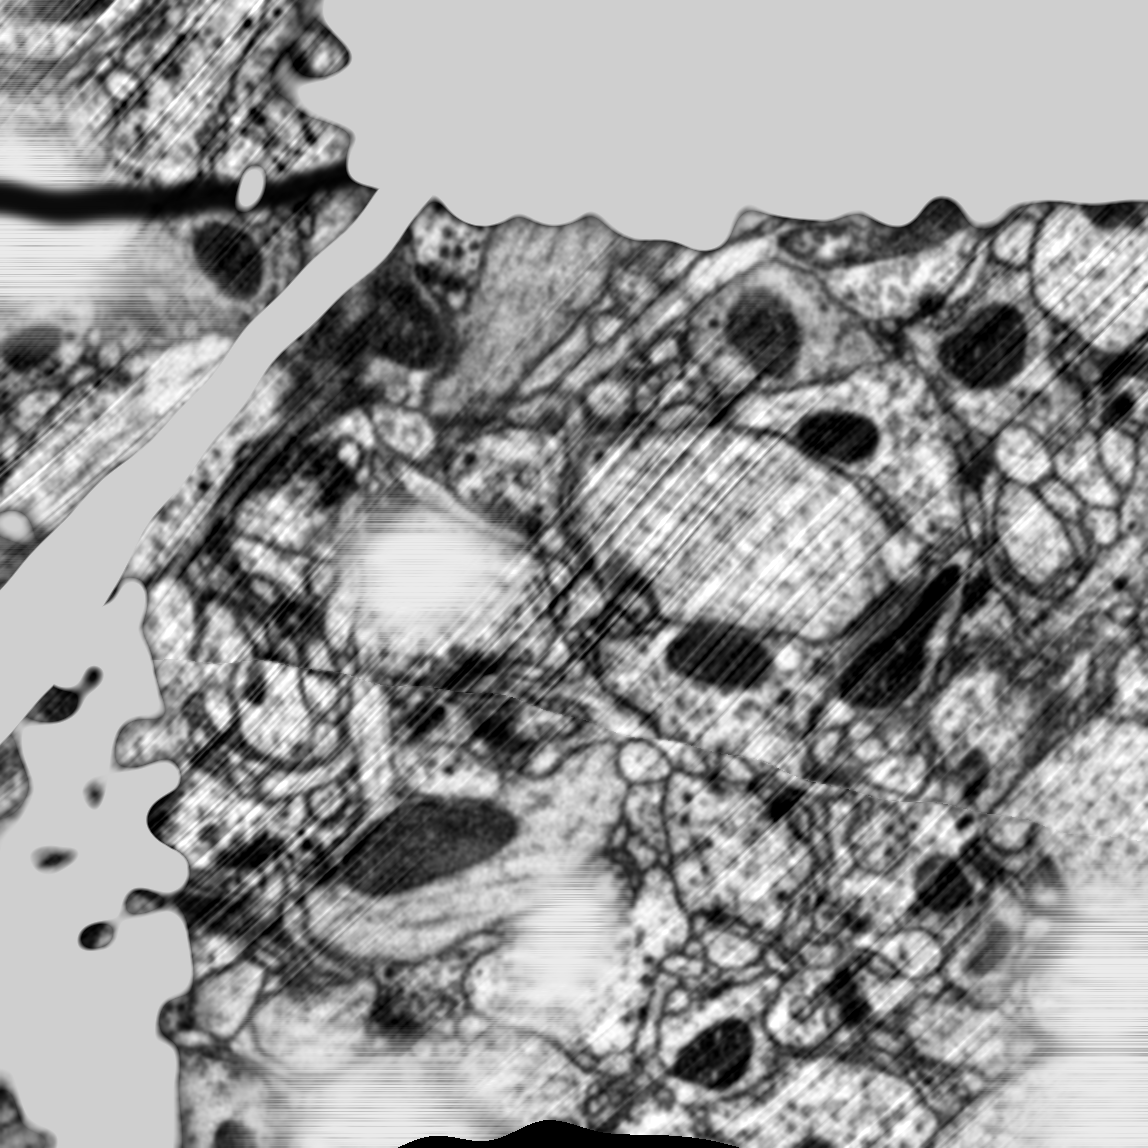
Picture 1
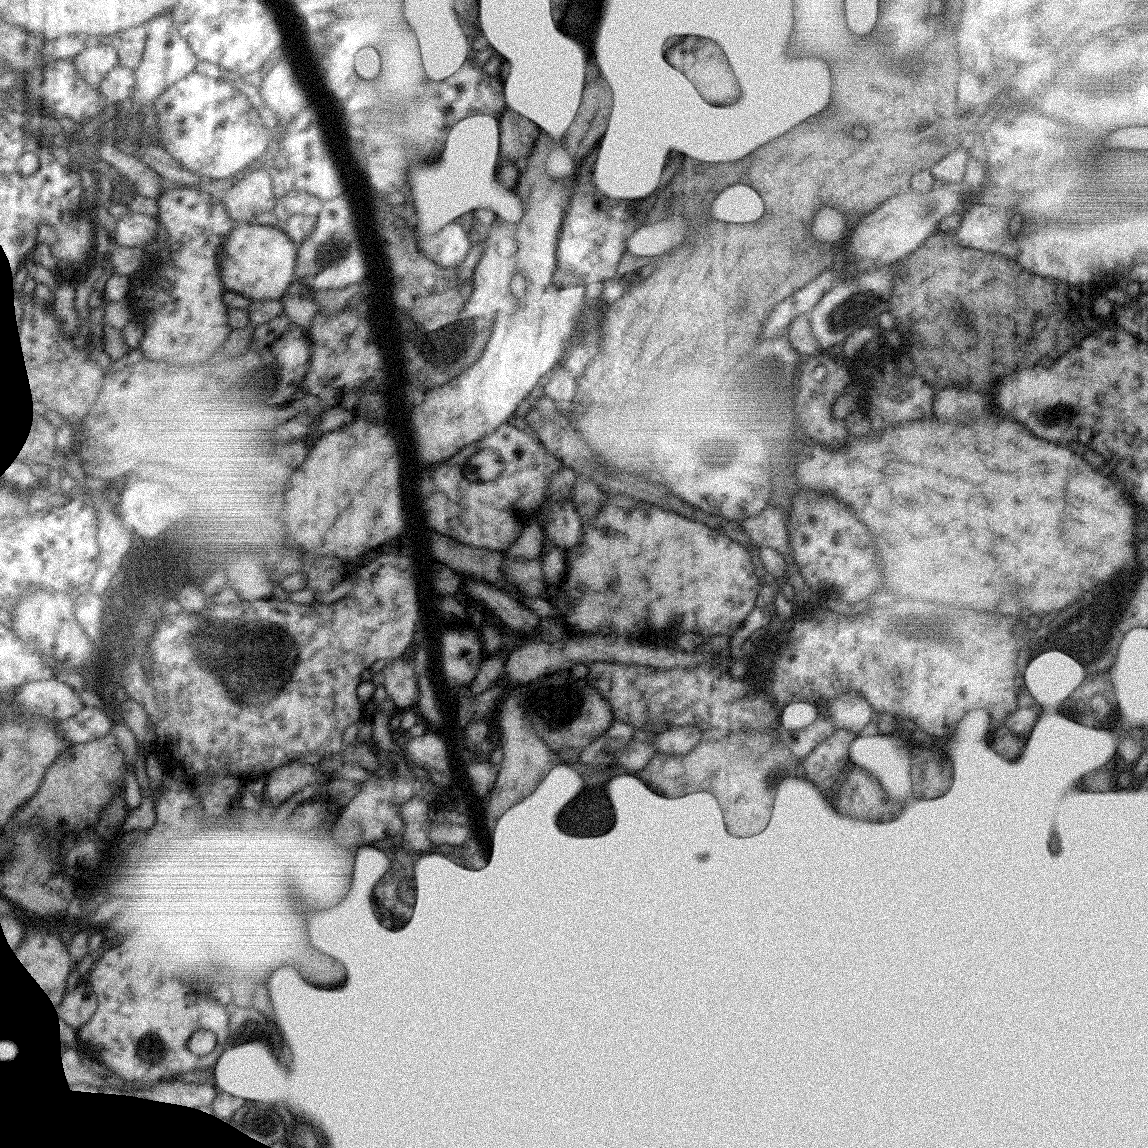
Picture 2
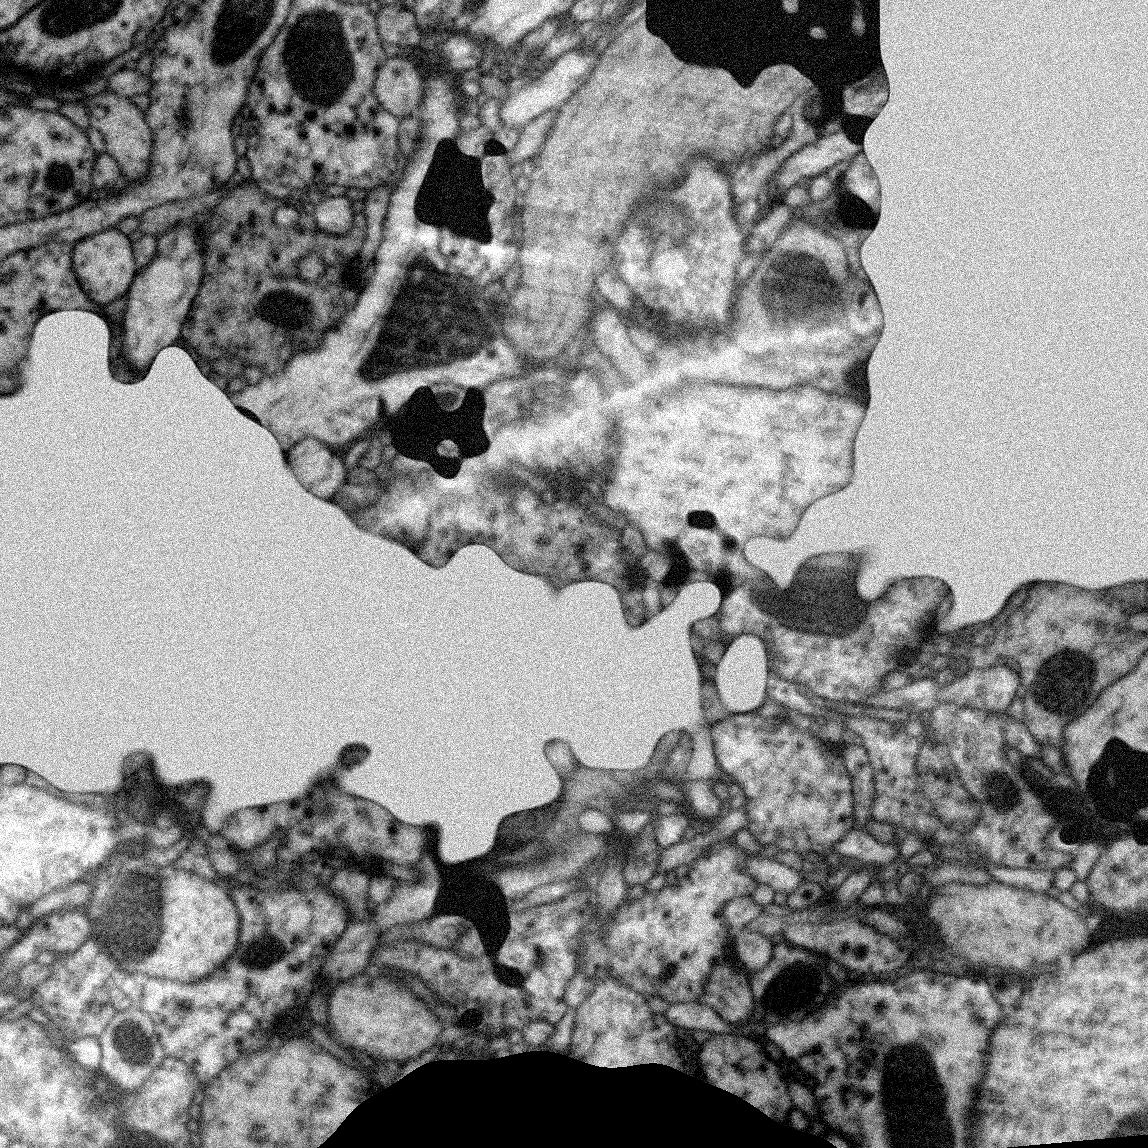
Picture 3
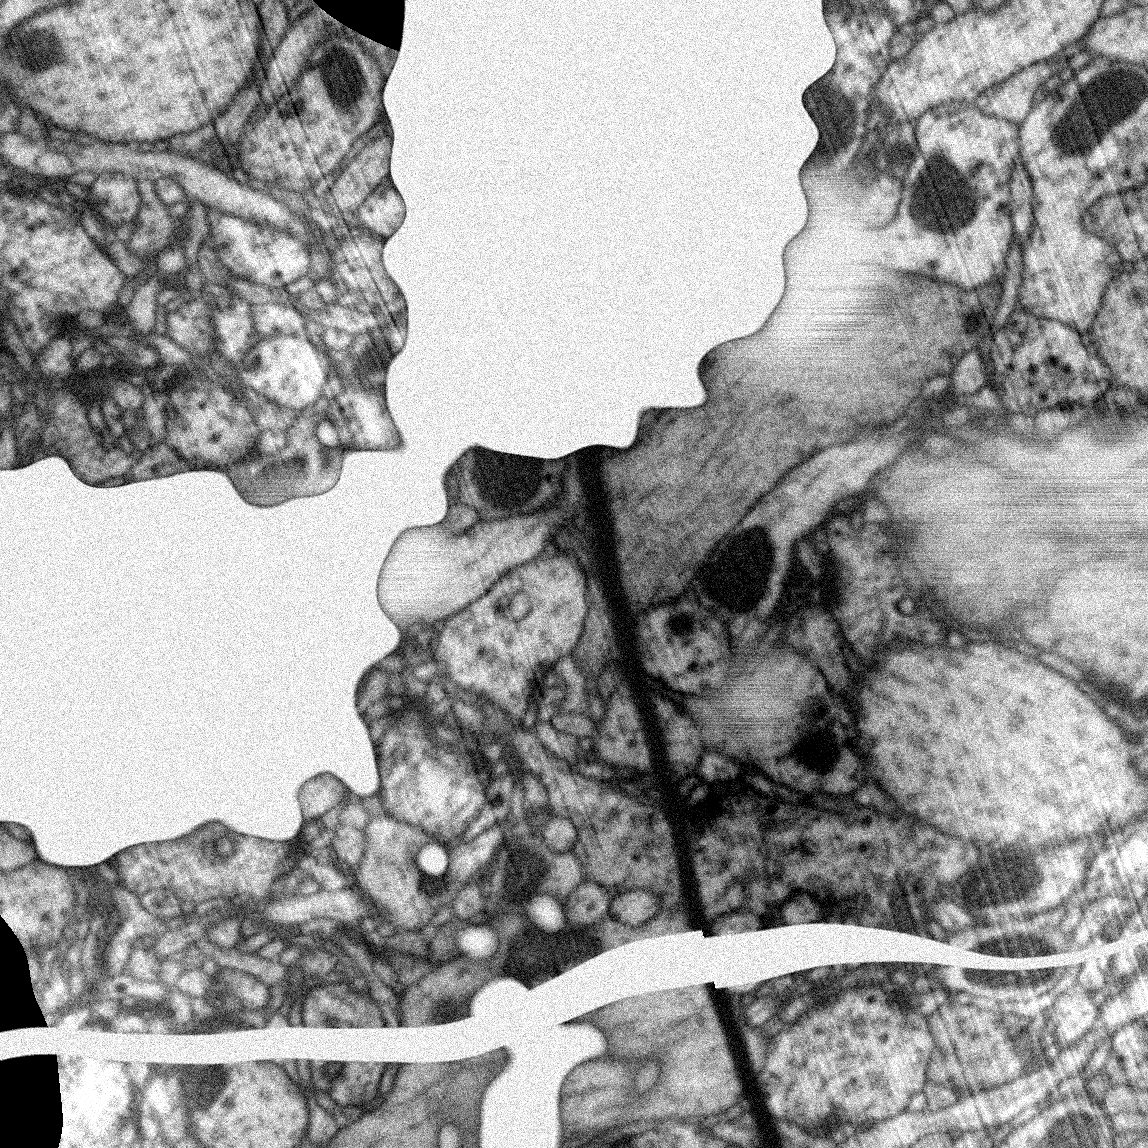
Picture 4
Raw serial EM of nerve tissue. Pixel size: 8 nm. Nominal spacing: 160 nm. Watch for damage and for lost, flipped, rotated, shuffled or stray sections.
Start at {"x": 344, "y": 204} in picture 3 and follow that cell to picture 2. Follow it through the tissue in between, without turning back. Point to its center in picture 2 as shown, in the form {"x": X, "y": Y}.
{"x": 446, "y": 240}

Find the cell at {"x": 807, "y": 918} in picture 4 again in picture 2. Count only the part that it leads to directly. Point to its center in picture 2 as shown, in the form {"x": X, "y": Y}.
{"x": 850, "y": 711}

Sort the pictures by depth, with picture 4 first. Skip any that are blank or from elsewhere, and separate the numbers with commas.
4, 2, 1, 3

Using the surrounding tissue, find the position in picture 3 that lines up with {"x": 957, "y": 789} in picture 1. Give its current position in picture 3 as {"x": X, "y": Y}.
{"x": 1053, "y": 700}

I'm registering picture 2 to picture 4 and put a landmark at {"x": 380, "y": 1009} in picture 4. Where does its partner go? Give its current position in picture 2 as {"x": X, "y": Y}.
{"x": 463, "y": 854}

